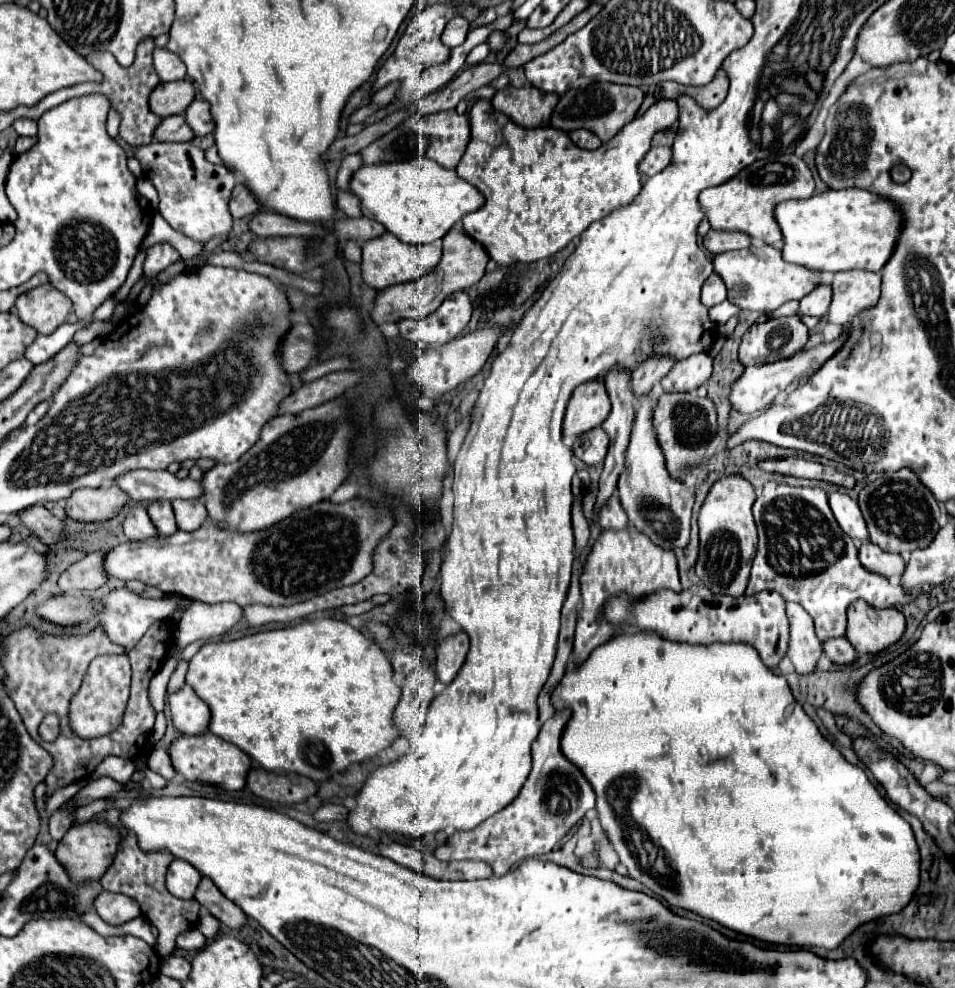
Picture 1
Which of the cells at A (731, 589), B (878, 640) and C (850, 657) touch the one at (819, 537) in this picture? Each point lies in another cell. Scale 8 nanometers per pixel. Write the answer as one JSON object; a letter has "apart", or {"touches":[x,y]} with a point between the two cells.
{"A":{"touches":[757,542]},"B":{"touches":[868,604]},"C":{"touches":[833,637]}}

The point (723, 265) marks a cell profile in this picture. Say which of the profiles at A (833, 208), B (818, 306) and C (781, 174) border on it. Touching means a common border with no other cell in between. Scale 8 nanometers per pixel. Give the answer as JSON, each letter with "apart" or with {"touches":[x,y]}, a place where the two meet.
{"A":{"touches":[797,264]},"B":{"touches":[810,292]},"C":{"touches":[764,243]}}

